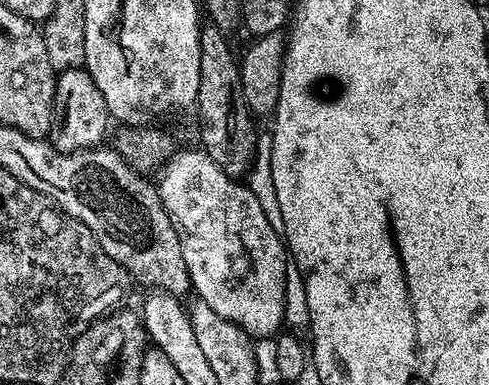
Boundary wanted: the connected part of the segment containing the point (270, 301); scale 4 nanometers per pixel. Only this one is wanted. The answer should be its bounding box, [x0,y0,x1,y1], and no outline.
[156,149,288,339]

